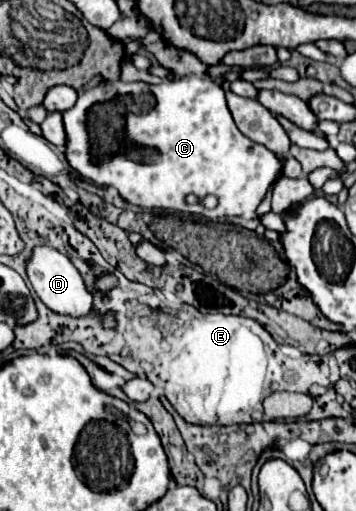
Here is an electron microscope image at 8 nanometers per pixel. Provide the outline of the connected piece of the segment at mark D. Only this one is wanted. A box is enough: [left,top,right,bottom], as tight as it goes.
[28,246,94,318]

